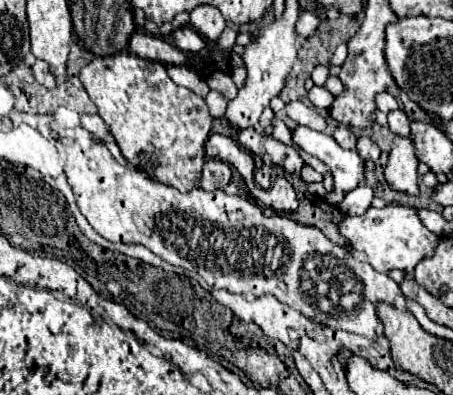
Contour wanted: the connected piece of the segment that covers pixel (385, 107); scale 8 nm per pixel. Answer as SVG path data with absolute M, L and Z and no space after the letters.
M380 93L376 97L376 103L378 103L378 109L384 111L384 113L390 113L390 111L398 109L398 101L390 93Z

